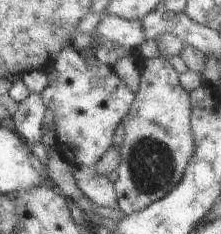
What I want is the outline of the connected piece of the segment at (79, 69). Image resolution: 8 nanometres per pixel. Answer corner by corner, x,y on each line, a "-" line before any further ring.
72,46
64,47
55,58
52,66
58,72
58,78
48,83
40,98
54,114
56,152
70,166
92,166
113,144
116,127
130,112
135,94
122,82
122,78
118,78
113,67
98,60
90,64
88,58
74,51

